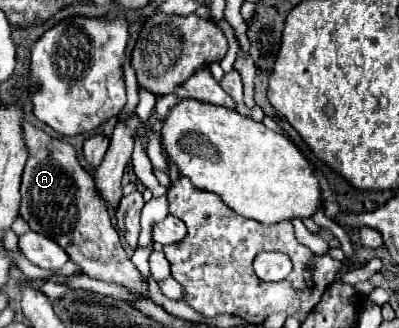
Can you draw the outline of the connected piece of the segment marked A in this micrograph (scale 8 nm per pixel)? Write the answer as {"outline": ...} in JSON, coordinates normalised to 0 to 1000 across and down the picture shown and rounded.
{"outline":[[[60,375],[60,430],[75,479],[55,534],[50,662],[80,704],[110,710],[140,735],[221,845],[308,869],[373,909],[371,863],[356,854],[341,808],[301,747],[301,723],[276,680],[266,619],[256,619],[231,534],[201,509],[180,442],[125,418],[75,375]]]}

